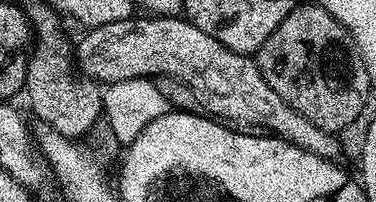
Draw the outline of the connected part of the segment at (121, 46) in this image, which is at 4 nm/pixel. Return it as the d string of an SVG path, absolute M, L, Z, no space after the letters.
M133 16L91 27L85 33L88 35L74 46L74 62L79 73L97 84L125 82L131 78L155 80L161 76L182 80L182 84L194 88L201 111L244 128L259 128L298 148L306 148L306 152L314 152L319 158L339 159L340 142L336 139L339 137L333 131L318 128L318 124L310 124L306 116L290 108L290 104L266 84L249 55L218 44L214 36L206 36L202 28L194 28L183 16L140 17L144 18Z

